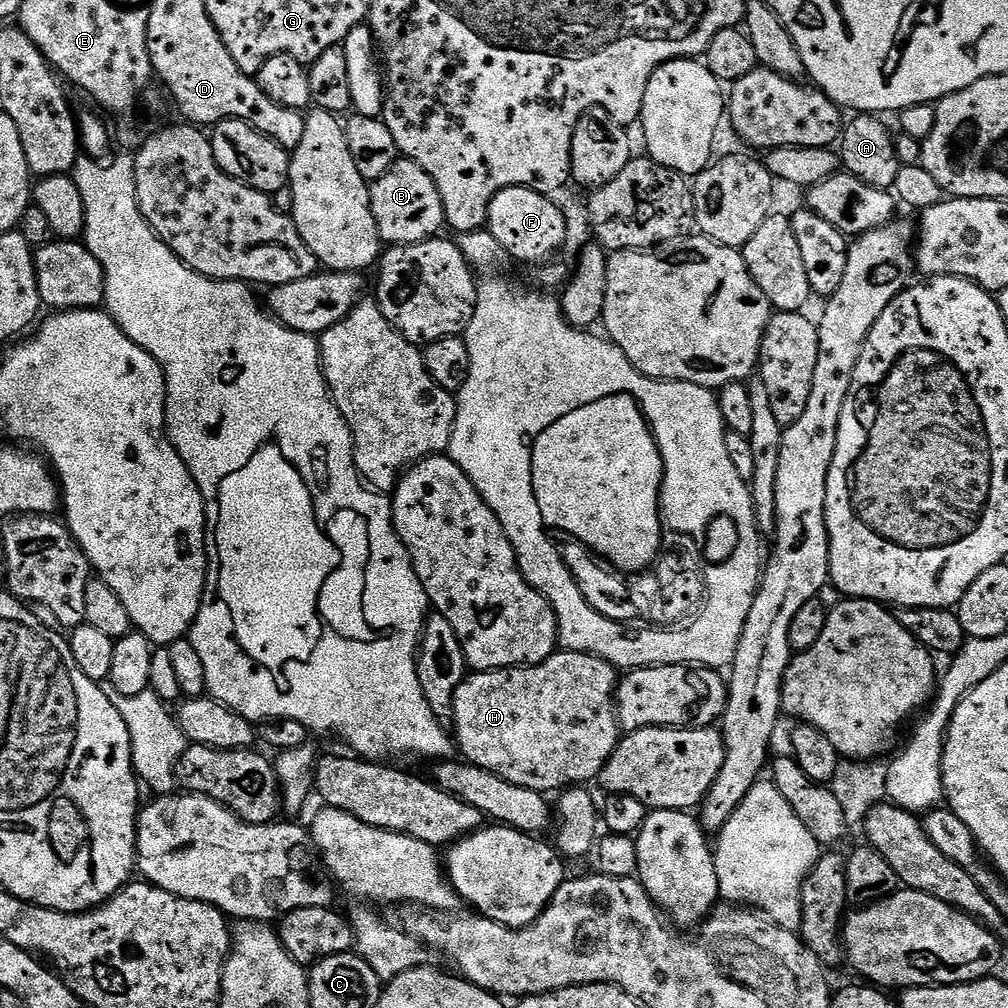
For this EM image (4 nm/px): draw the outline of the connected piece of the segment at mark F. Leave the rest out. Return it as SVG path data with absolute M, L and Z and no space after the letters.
M507 188L502 190L492 199L488 207L488 223L486 230L492 237L500 243L502 250L509 257L521 260L524 264L543 265L551 261L552 256L568 240L568 220L564 217L564 212L555 204L551 195L543 192L535 192L532 188Z

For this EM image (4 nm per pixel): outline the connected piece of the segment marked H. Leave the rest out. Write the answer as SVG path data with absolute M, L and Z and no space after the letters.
M557 650L553 652L552 656L550 658L546 658L543 662L541 662L541 664L534 664L531 666L525 666L523 668L500 668L497 672L472 672L471 674L465 676L464 681L462 682L462 686L458 686L456 697L454 698L454 718L456 719L456 723L454 725L454 740L455 743L458 745L459 755L463 757L463 759L467 761L467 763L478 766L482 770L490 770L490 774L498 774L498 778L506 778L506 782L514 782L514 786L522 786L523 788L534 790L535 792L556 794L566 788L587 785L589 783L587 780L595 781L597 777L599 777L601 770L604 768L604 763L606 763L606 761L610 758L610 754L614 751L617 744L619 744L622 739L622 729L620 723L618 722L618 718L616 717L617 683L618 670L610 662L606 662L602 658L591 656L590 654L586 654L585 652L566 652L563 650Z

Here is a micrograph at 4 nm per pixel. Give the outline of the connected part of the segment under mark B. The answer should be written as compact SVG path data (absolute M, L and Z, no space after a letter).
M397 159L396 164L390 166L386 174L382 174L382 178L371 181L368 193L372 203L374 222L378 226L378 234L385 245L417 244L423 240L431 240L439 233L436 231L440 227L442 229L445 227L444 207L442 198L438 194L438 186L434 178L430 178L430 174L426 174L426 170L422 170L422 166L418 166L412 160Z

